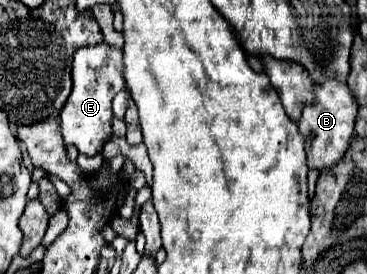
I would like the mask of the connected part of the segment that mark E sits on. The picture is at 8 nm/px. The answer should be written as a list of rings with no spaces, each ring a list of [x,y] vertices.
[[[103,45],[81,47],[73,55],[73,91],[59,113],[59,129],[65,147],[75,145],[83,155],[97,155],[103,145],[113,137],[113,97],[125,87],[123,71],[113,65],[115,49]]]

